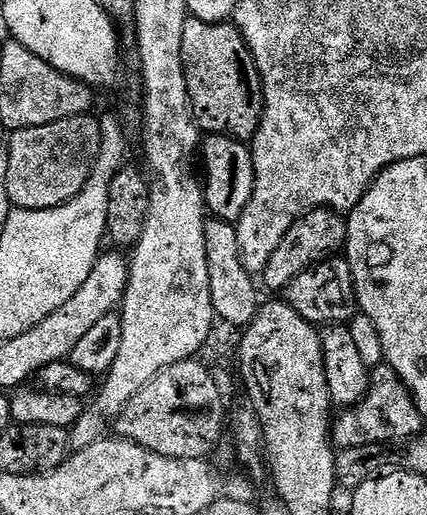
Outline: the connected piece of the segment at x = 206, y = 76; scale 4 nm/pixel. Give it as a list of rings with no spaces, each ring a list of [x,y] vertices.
[[[188,17],[181,36],[183,71],[191,97],[191,113],[207,134],[254,139],[263,118],[263,81],[239,27],[230,21],[202,22]]]

